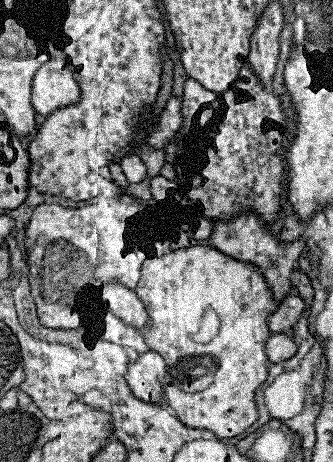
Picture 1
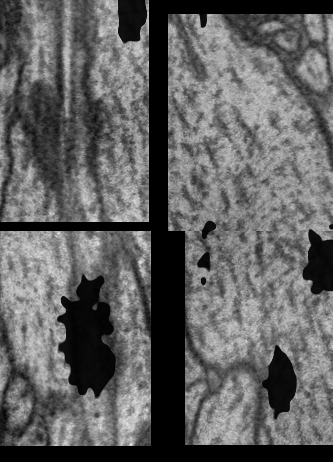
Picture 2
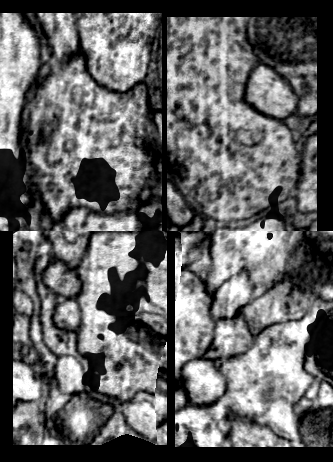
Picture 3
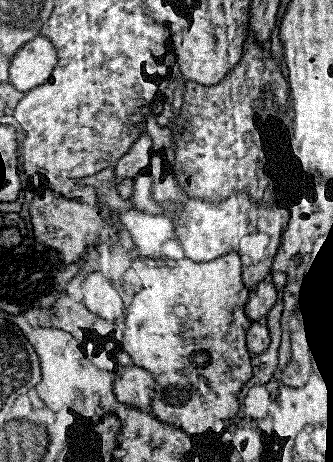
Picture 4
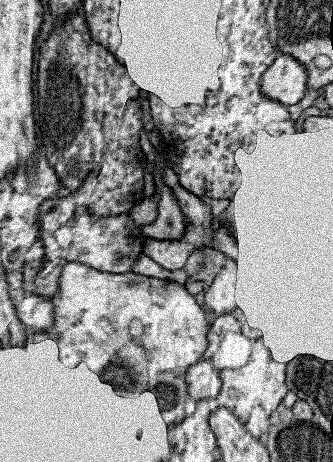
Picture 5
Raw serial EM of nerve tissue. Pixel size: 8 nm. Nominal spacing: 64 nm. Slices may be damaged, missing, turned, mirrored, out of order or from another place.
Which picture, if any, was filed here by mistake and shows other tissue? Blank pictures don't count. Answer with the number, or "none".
2

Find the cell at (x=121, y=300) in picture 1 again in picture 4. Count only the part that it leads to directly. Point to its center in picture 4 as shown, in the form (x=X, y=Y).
(x=102, y=298)

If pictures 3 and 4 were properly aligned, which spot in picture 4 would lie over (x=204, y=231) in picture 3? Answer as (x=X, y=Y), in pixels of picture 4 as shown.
(x=130, y=214)

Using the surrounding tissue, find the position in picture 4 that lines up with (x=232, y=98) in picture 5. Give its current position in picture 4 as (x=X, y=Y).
(x=79, y=67)

